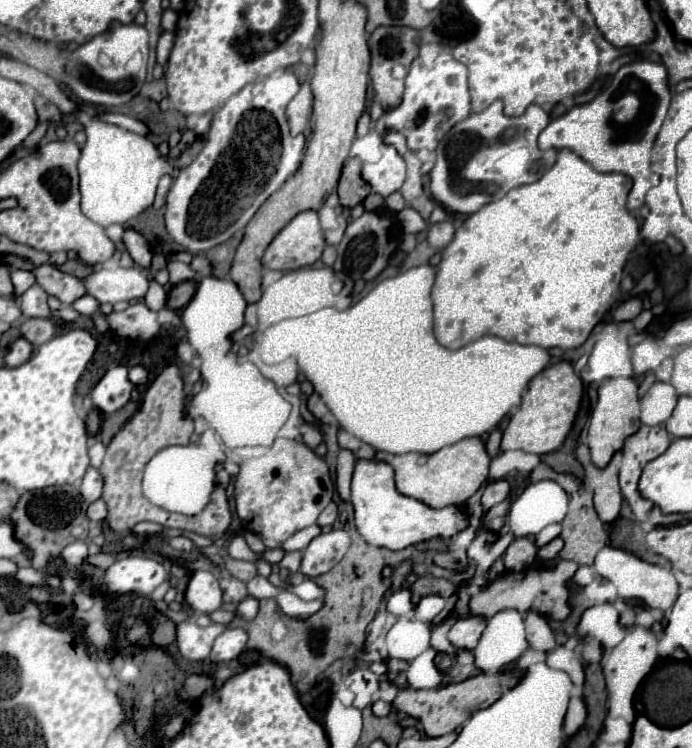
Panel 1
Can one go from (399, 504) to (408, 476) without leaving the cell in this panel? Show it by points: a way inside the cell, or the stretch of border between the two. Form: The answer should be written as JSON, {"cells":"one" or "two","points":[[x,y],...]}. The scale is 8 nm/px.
{"cells":"two","points":[[377,459],[391,465],[392,470],[395,472],[397,489],[403,495],[418,499],[425,503],[425,505],[435,509],[467,505]]}

